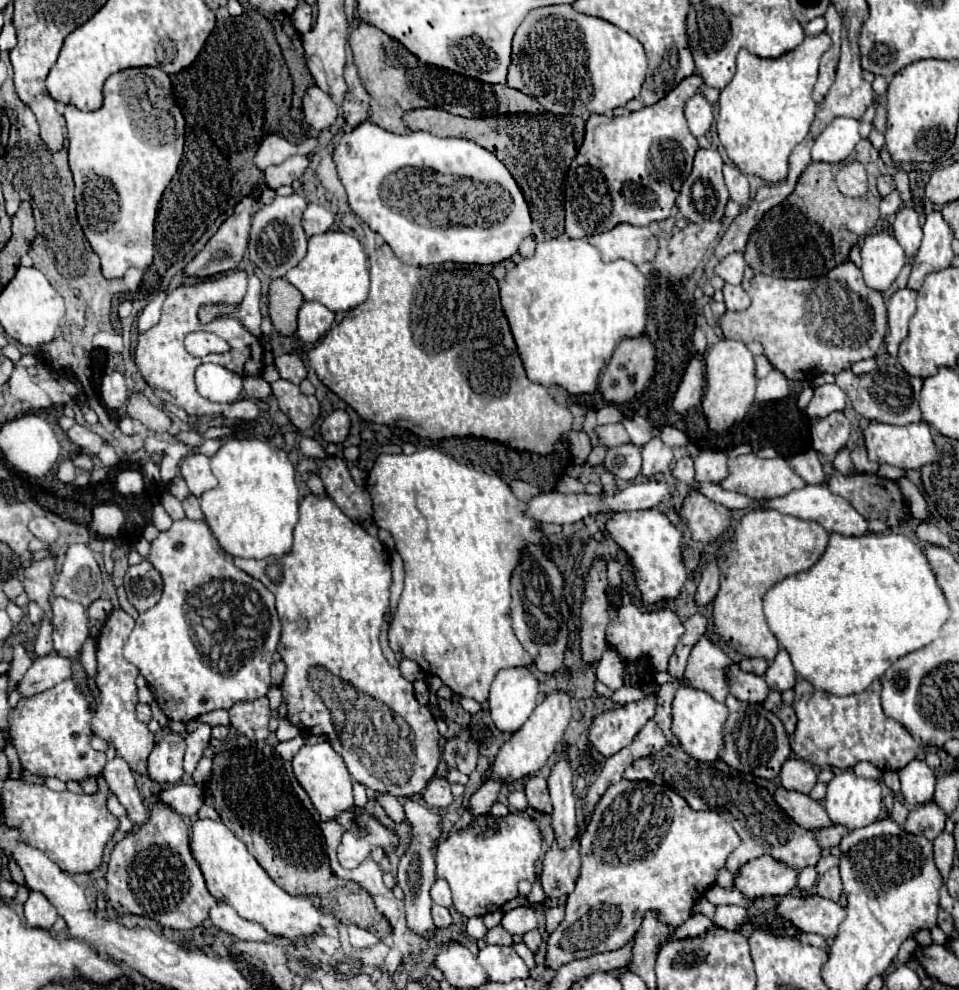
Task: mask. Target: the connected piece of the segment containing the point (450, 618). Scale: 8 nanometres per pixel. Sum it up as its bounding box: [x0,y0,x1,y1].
[365,448,543,702]

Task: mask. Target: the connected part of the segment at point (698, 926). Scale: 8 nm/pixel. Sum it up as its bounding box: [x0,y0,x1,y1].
[671,914,713,940]

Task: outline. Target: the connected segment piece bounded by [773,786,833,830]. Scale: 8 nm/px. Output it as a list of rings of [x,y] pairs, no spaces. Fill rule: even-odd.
[[[779,786],[773,794],[775,802],[803,828],[807,830],[819,830],[825,826],[831,826],[833,822],[829,820],[827,812],[823,810],[823,806],[809,798],[807,794],[801,794],[797,790],[785,790],[783,786]]]

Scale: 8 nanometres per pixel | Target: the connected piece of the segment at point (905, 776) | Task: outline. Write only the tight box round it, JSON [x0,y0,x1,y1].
[899,760,935,806]

